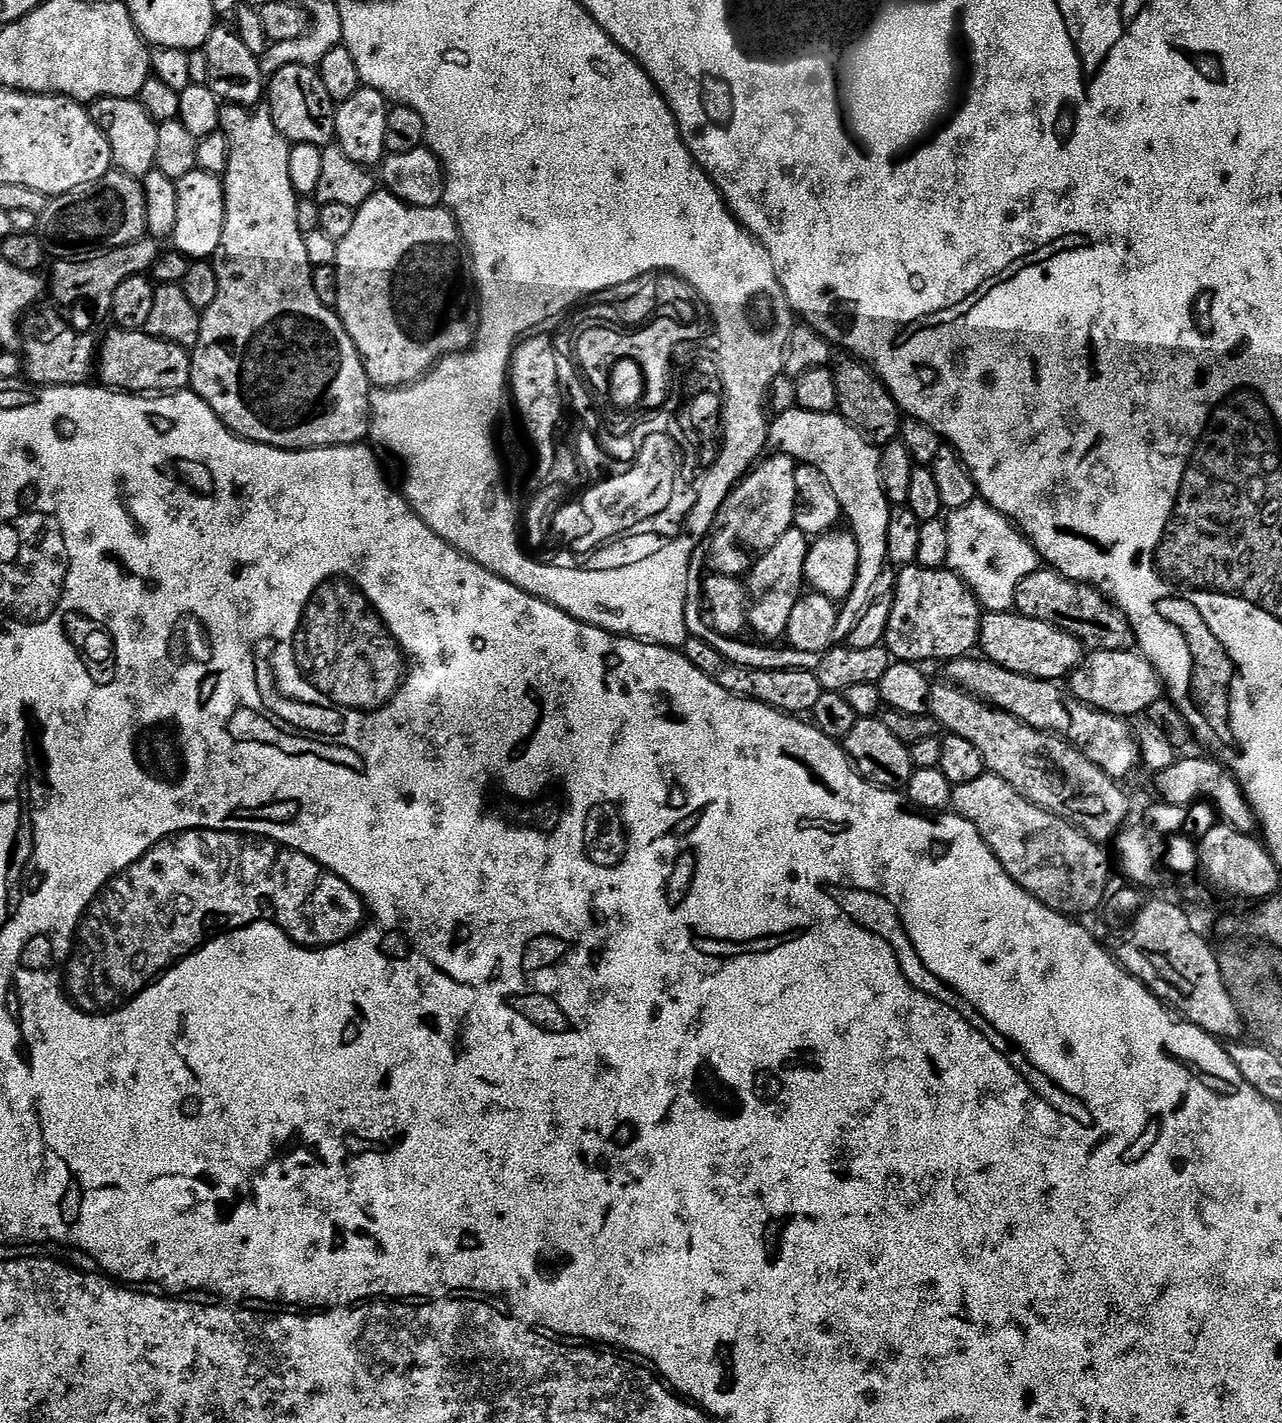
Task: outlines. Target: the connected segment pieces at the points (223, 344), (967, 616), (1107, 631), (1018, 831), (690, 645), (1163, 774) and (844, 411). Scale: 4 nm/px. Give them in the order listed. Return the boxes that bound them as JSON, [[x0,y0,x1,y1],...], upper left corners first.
[[191,104,372,452],[883,566,982,666],[1014,566,1136,652],[952,774,1109,918],[682,635,822,714],[1155,756,1258,833],[830,350,902,446]]

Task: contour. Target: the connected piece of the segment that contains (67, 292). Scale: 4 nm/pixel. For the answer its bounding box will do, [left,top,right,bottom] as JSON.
[50,238,161,317]

